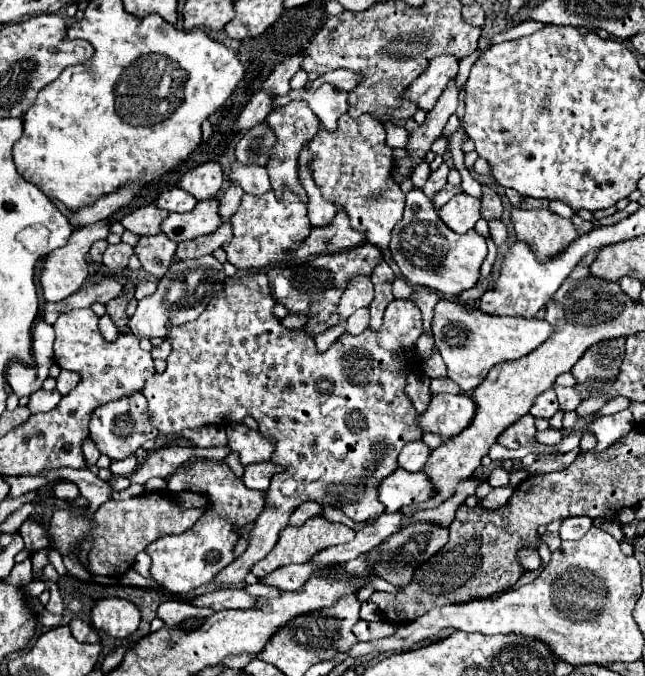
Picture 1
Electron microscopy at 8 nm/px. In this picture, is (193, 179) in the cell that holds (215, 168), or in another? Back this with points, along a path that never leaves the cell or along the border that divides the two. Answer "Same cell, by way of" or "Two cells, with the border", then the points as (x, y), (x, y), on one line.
Same cell, by way of (194, 175)

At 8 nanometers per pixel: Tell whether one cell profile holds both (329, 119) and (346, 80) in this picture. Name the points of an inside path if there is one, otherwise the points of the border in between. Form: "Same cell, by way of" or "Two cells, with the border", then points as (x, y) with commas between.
Two cells, with the border (304, 88), (306, 90), (317, 90), (323, 85), (331, 84), (337, 89), (348, 92)

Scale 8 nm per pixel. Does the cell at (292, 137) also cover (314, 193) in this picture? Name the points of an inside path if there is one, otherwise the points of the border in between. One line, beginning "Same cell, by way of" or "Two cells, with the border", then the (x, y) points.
Two cells, with the border (307, 146), (303, 147), (303, 150), (299, 155), (299, 177), (308, 195), (307, 204)

